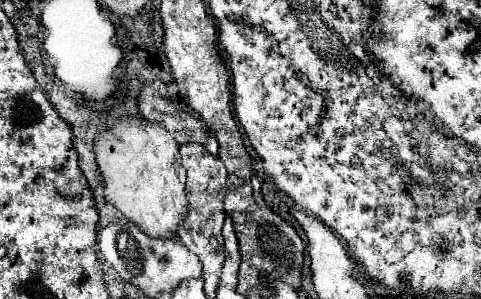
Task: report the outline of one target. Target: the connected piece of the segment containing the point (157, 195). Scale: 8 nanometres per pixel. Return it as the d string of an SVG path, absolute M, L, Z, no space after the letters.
M122 117L114 129L108 129L102 135L98 135L96 161L106 181L104 195L108 203L112 203L128 221L140 225L140 229L144 229L144 233L148 233L150 237L176 237L176 229L188 209L188 199L184 191L186 171L180 161L176 139L162 125L140 121L134 117Z

